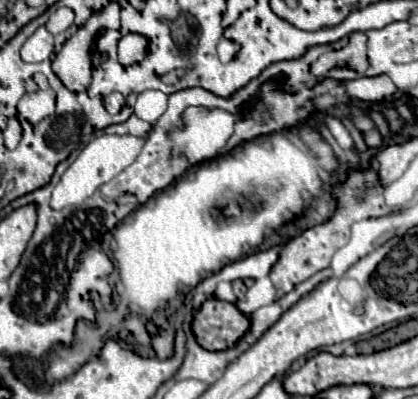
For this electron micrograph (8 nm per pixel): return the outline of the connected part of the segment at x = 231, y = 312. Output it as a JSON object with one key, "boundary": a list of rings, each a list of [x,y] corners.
{"boundary":[[[209,297],[197,311],[191,329],[197,343],[207,351],[235,345],[249,329],[249,319],[233,303]]]}

